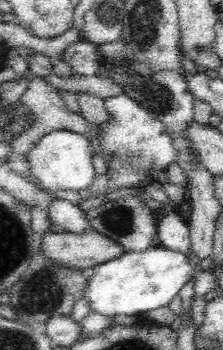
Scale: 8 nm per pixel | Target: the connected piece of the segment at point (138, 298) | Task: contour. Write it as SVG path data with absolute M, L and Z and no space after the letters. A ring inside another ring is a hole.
M154 245L147 251L125 252L118 258L95 266L89 274L83 298L87 300L91 312L105 317L133 315L141 318L146 311L169 305L192 273L193 267L185 254Z

